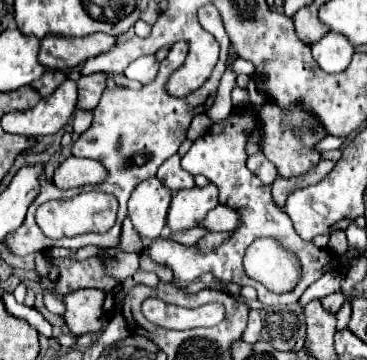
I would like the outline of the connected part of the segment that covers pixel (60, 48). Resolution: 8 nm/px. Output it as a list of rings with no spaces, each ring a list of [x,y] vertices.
[[[101,32],[85,38],[45,36],[41,40],[39,62],[51,70],[69,70],[81,66],[89,58],[109,52],[115,44],[117,44],[115,36]]]

